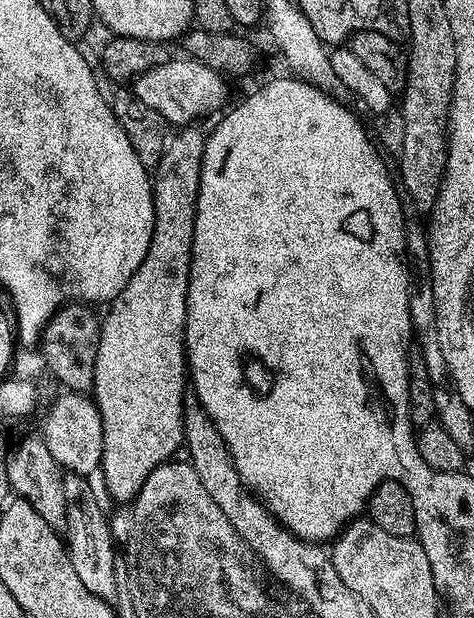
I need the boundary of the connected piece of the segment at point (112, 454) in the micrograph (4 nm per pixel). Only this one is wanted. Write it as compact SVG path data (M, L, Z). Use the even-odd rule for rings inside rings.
M183 127L183 128L180 128L180 129L179 129L179 130L178 130L178 132L176 132L176 133L179 133L179 134L177 134L177 135L176 135L176 137L175 137L175 134L174 134L174 136L172 136L172 137L171 137L171 138L170 138L170 140L168 140L168 143L167 143L167 149L166 149L166 151L165 151L165 152L164 152L164 153L163 153L163 154L162 154L162 155L161 155L161 159L160 159L160 160L159 160L159 164L158 164L158 165L156 165L156 166L154 166L154 169L153 169L153 188L152 188L152 190L151 190L151 194L152 194L152 195L153 195L153 207L154 207L154 208L155 208L155 222L154 222L154 223L153 223L153 239L152 239L152 240L151 240L151 242L150 242L150 243L149 243L149 251L148 251L148 252L147 252L147 254L146 254L146 255L145 255L145 259L144 259L144 260L143 260L143 262L142 262L142 263L141 263L141 267L137 267L137 271L133 271L133 279L129 279L129 283L125 283L125 291L121 291L121 295L117 295L117 296L116 296L116 297L115 297L115 300L114 300L114 301L112 301L112 302L110 302L110 305L109 305L109 308L108 308L108 309L111 309L111 310L109 310L109 311L108 311L108 313L107 313L107 318L106 318L106 317L105 317L105 316L104 316L104 317L103 317L103 318L102 318L102 321L101 321L101 324L100 324L100 326L99 326L99 346L98 346L98 347L97 347L97 355L96 355L96 356L95 356L95 370L94 370L94 371L93 371L93 383L92 383L92 384L91 384L91 389L92 389L92 390L93 390L93 400L94 400L94 402L95 402L95 405L96 405L96 407L97 407L97 408L99 408L99 414L100 414L100 415L101 415L101 427L102 427L102 428L103 428L103 450L102 450L102 451L101 451L101 463L100 463L100 464L99 464L99 469L100 469L100 470L101 470L101 474L102 474L102 473L103 473L103 485L104 485L104 487L105 487L105 488L107 488L107 493L108 493L108 495L109 495L109 496L111 496L111 497L112 497L112 499L113 499L113 500L115 500L115 501L127 501L127 502L126 502L126 503L131 503L131 502L134 502L134 500L135 500L135 497L136 497L136 496L137 496L137 494L139 494L139 492L140 492L140 491L141 491L141 487L142 487L142 486L143 486L143 484L144 484L144 483L145 483L145 479L146 479L146 478L147 478L147 477L148 477L148 475L149 475L149 474L151 474L151 473L152 473L152 471L153 471L153 470L155 470L155 469L157 469L157 468L159 468L159 466L161 466L161 465L164 465L164 463L165 463L165 462L167 462L167 461L169 461L169 460L172 460L172 458L174 458L174 457L175 457L175 456L176 456L176 454L178 454L178 453L175 453L175 452L177 452L177 451L178 451L178 449L179 449L179 452L180 452L180 449L181 449L181 446L182 446L182 445L183 445L183 415L184 415L184 412L185 412L185 400L184 400L184 401L183 401L183 381L184 381L184 385L185 385L185 376L186 376L186 375L187 375L187 374L188 374L188 371L189 371L189 370L188 370L188 367L187 367L187 354L186 354L186 352L185 352L185 346L184 346L184 343L183 343L183 336L184 336L184 335L185 335L185 323L186 323L186 322L187 322L187 288L188 288L188 287L189 287L189 271L190 271L190 270L191 270L191 252L192 252L192 251L193 251L193 227L194 227L194 226L195 226L195 220L196 220L196 219L197 219L197 192L195 192L195 191L198 191L198 190L199 190L199 188L200 188L200 187L201 187L201 165L202 165L202 163L203 163L203 144L204 144L204 142L205 142L205 133L204 133L204 130L202 130L202 131L201 131L201 130L199 130L199 129L195 129L195 128L199 128L199 127ZM179 185L191 185L191 189L192 189L192 190L195 190L195 191L189 191L189 193L187 193L187 194L185 194L185 195L184 195L184 197L183 197L183 198L179 198Z

